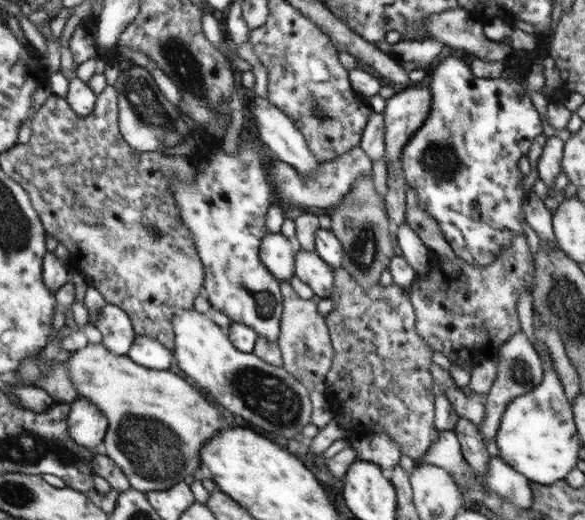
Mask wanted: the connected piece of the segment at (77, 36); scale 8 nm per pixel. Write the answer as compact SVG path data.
M88 16L86 23L77 25L69 45L74 66L89 59L99 59L100 48L95 45L97 27L97 20L93 16Z

